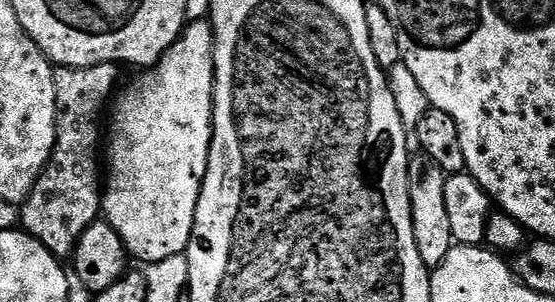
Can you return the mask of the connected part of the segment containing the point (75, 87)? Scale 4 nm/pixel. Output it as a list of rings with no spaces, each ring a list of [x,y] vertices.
[[[116,64],[86,69],[61,67],[53,75],[59,110],[57,142],[52,161],[42,171],[29,198],[20,206],[19,221],[24,232],[41,241],[58,259],[72,258],[83,231],[103,213],[103,169],[97,166],[97,144],[100,141],[102,144],[103,133],[97,130],[97,120],[118,88],[117,69]]]

